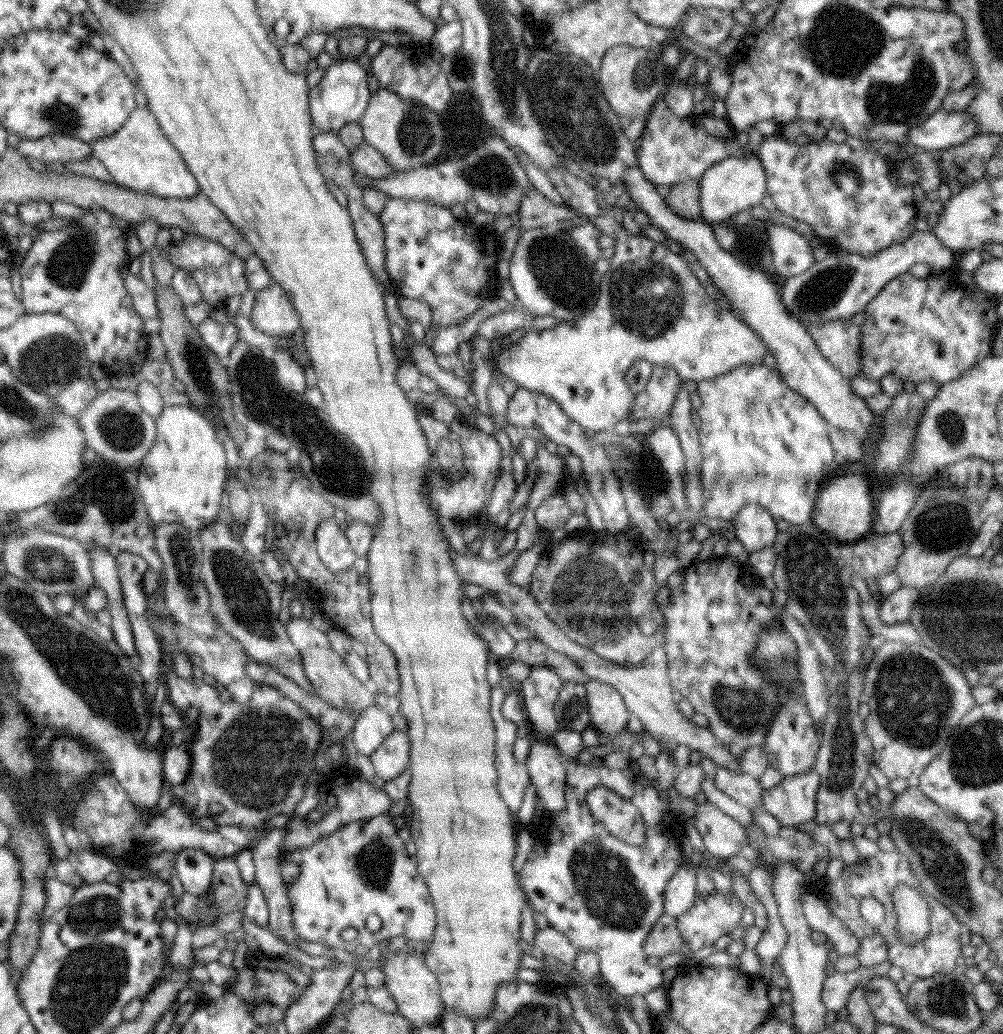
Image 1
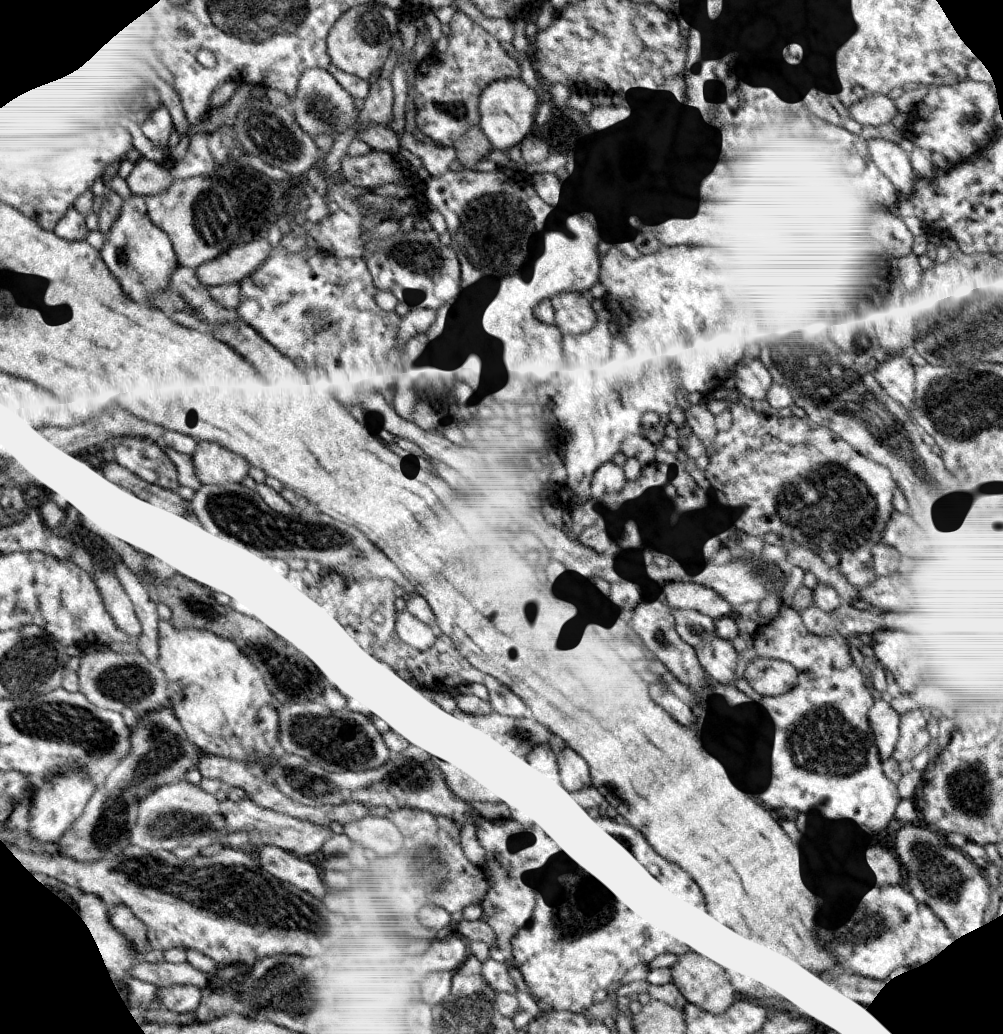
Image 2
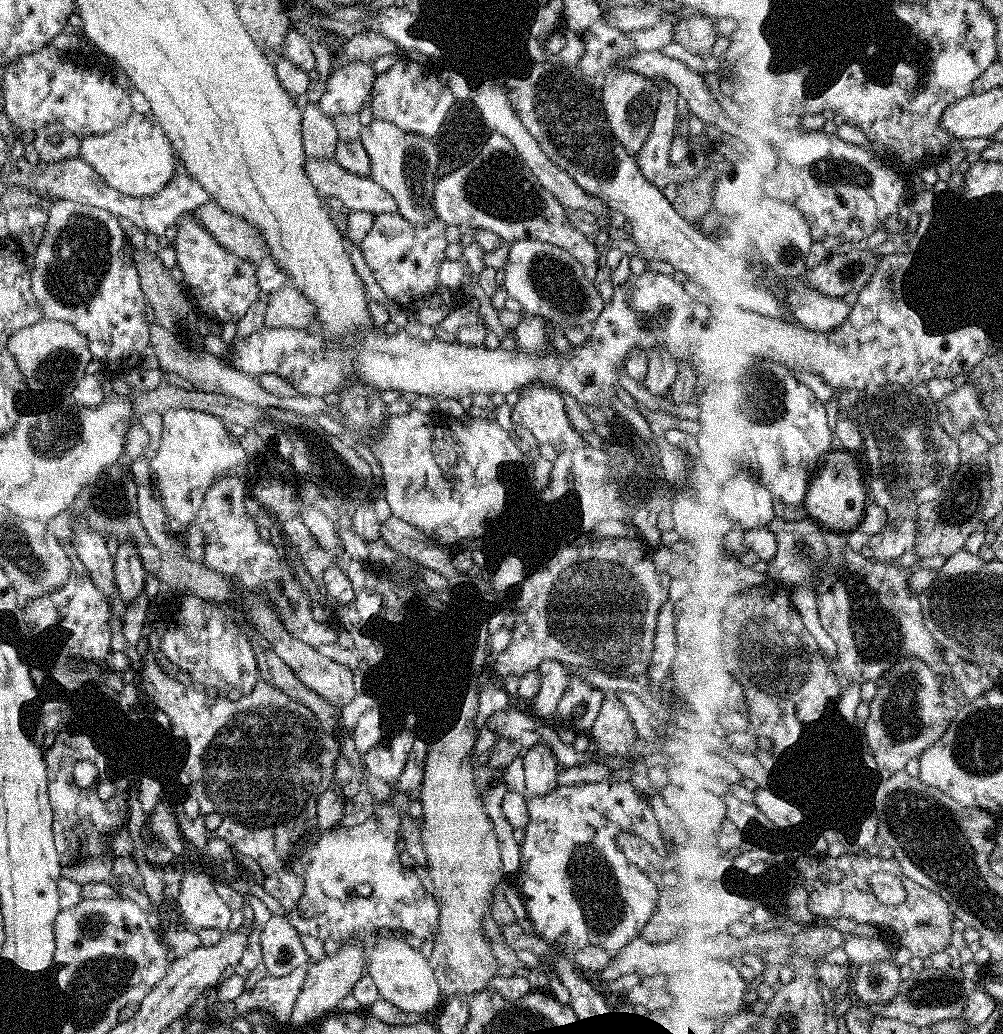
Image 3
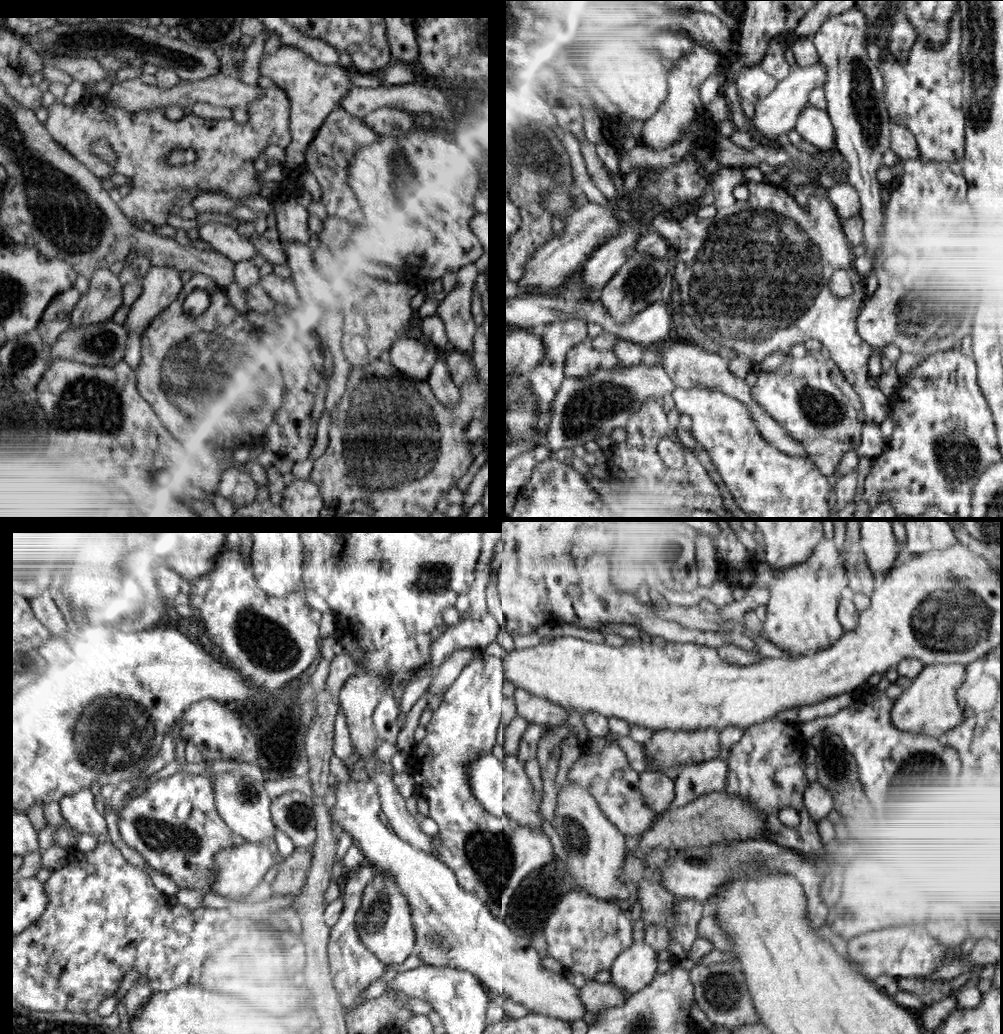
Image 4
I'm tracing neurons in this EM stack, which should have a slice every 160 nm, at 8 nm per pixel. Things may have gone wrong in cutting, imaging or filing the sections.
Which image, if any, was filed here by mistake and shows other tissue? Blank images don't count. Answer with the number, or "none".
none

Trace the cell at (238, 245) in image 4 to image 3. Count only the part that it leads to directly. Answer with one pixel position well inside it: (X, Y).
(784, 812)

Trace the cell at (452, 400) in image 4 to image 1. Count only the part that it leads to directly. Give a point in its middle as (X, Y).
(541, 692)

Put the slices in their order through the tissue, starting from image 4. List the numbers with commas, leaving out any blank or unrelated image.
4, 3, 1, 2

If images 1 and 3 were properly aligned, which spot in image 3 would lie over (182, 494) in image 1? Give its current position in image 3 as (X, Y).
(181, 503)

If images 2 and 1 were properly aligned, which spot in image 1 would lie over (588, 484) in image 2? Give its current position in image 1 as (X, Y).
(564, 539)

